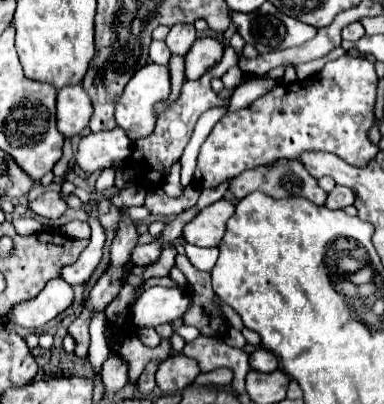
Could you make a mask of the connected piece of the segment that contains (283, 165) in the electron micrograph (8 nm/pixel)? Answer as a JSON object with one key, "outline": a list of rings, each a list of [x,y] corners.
{"outline":[[[283,158],[277,160],[277,162],[271,162],[269,166],[255,166],[253,170],[245,170],[245,172],[241,172],[237,178],[233,178],[229,182],[229,192],[237,200],[245,198],[247,194],[251,194],[255,190],[259,190],[259,192],[263,192],[263,194],[267,194],[271,198],[293,198],[293,196],[301,196],[301,198],[311,200],[317,206],[325,204],[325,198],[327,198],[327,192],[319,188],[317,180],[305,170],[305,166],[299,160],[283,160]]]}

